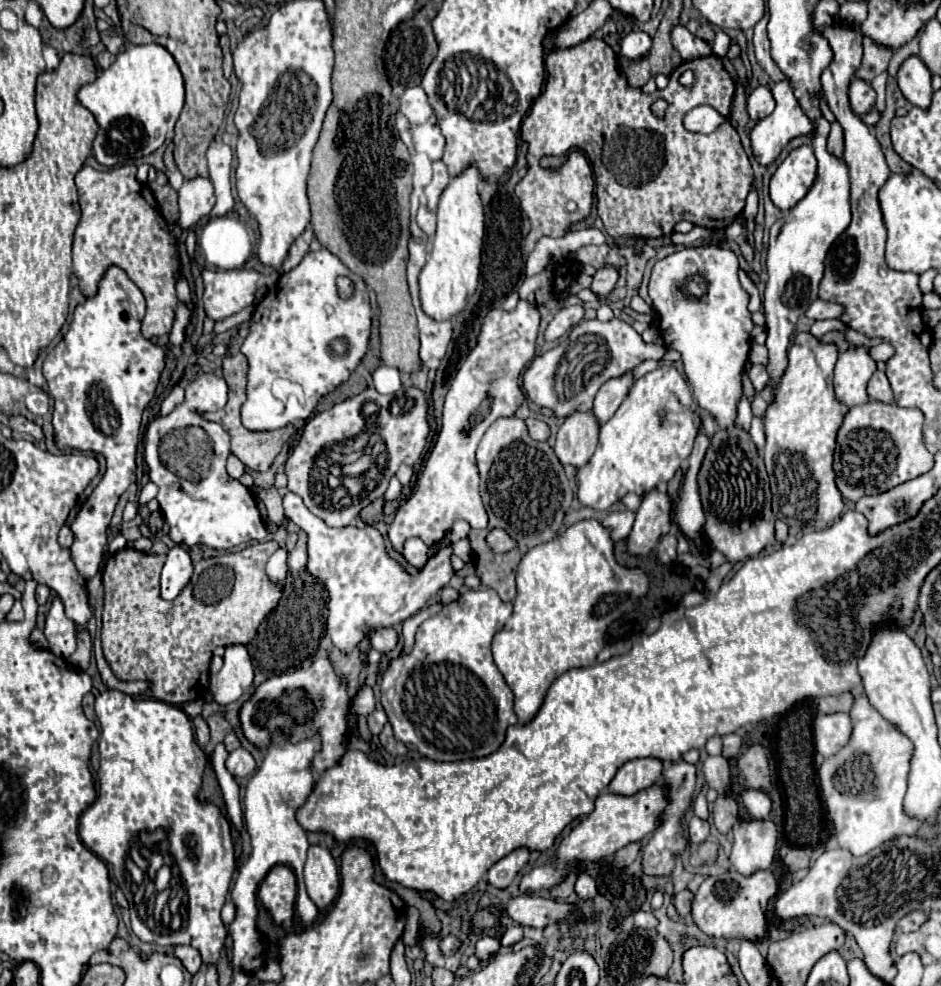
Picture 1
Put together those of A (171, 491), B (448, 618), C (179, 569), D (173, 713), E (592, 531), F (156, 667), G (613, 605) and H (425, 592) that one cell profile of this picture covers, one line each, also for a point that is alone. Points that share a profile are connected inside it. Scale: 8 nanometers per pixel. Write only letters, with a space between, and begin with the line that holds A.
A
B
C
D
E G
F
H

